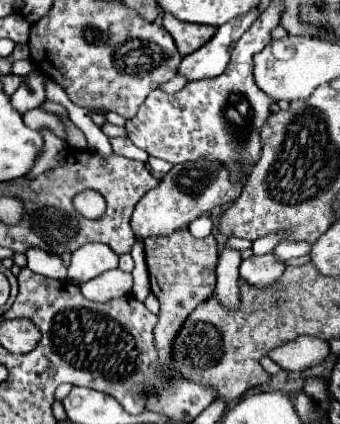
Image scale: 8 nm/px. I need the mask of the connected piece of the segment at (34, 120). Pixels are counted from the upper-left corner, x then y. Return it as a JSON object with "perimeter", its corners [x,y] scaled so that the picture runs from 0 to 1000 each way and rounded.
{"perimeter":[[[103,255],[79,262],[65,278],[71,278],[71,292],[76,292],[82,302],[112,307],[118,297],[141,297],[147,307],[159,307],[159,316],[176,316],[176,325],[188,325],[182,292],[171,288],[171,278],[159,274],[159,267],[135,264],[121,255]]]}

